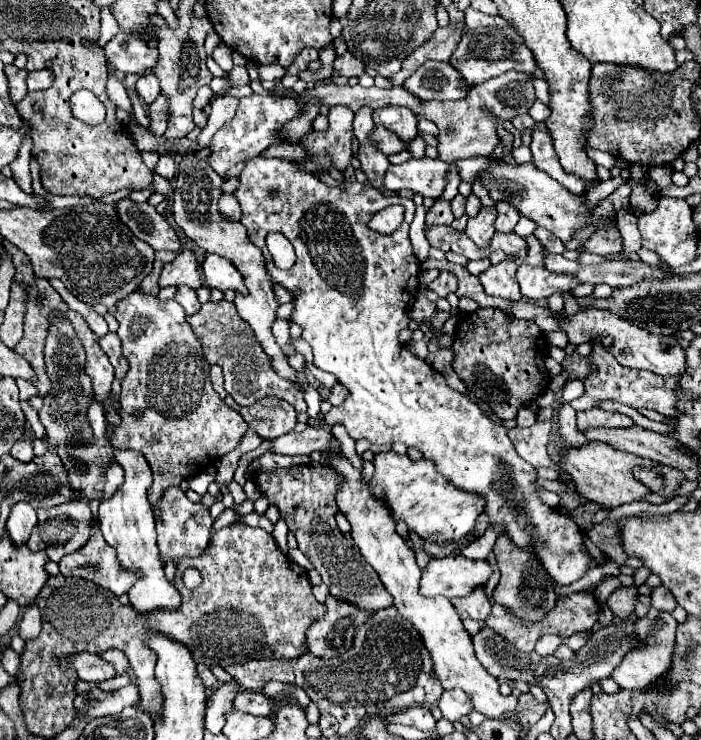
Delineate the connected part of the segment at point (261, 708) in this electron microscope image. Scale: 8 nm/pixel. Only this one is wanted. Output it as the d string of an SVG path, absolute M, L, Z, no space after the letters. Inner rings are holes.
M239 691L235 701L233 701L233 709L241 711L241 713L251 713L251 715L269 715L273 713L277 701L255 693L255 691Z

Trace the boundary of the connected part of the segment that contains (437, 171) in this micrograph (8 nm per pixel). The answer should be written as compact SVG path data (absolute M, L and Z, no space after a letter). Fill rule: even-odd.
M409 159L401 165L389 167L385 187L395 191L411 189L421 197L437 199L441 195L441 187L445 187L445 171L447 167L439 159Z

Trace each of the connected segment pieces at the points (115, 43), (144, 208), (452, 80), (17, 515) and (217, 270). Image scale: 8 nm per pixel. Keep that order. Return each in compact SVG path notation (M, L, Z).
M117 33L105 47L105 59L123 73L143 73L149 67L157 65L157 51L145 47L141 39L133 39L133 35Z
M125 197L115 203L115 209L119 219L131 229L131 233L137 235L137 239L149 243L155 251L181 249L175 229L149 203L135 203L129 197Z
M427 61L403 83L403 87L419 99L465 99L469 89L463 87L461 81L463 75L451 63Z
M15 503L13 511L7 521L7 533L15 547L21 547L27 543L31 529L37 525L37 513L27 503Z
M207 253L205 261L201 263L203 277L205 277L205 287L209 289L233 289L233 291L245 291L241 273L229 263L229 259L219 257L215 253Z

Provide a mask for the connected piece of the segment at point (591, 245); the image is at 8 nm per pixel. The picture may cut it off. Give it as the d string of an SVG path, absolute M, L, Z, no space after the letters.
M617 227L597 229L581 249L597 253L597 255L613 255L613 253L623 251L623 239L621 239L621 233Z

